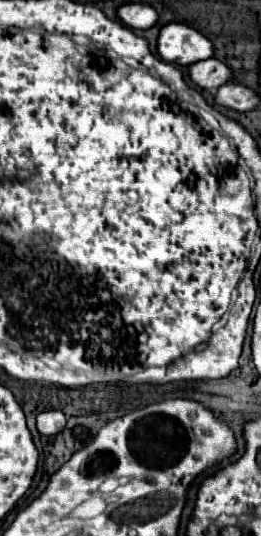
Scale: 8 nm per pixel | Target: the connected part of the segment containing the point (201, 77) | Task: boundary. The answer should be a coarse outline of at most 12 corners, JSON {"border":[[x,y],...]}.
{"border":[[217,59],[191,65],[191,81],[201,89],[219,89],[233,79]]}

